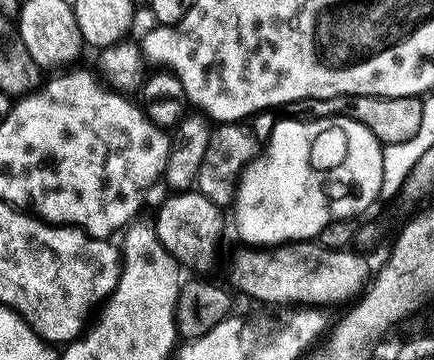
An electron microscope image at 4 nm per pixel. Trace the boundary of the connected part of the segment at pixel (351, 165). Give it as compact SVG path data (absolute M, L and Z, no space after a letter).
M320 116L313 120L293 120L282 118L271 128L271 141L267 144L267 149L262 149L261 154L256 155L253 160L243 169L237 180L237 187L233 197L233 209L235 208L235 228L239 231L239 236L247 246L278 246L288 242L307 242L318 237L325 226L329 226L334 220L350 220L362 217L362 212L370 206L374 200L380 199L381 174L383 173L383 149L379 139L361 122L351 120L347 116Z

